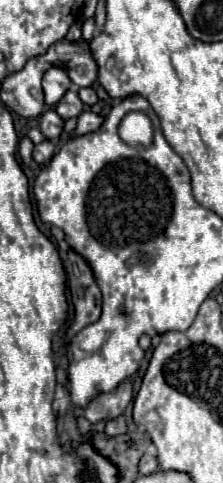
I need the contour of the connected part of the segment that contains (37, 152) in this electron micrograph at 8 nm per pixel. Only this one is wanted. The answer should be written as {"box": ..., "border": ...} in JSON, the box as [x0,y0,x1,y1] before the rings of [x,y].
{"box":[32,141,54,165],"border":[[[42,141],[40,145],[34,147],[34,153],[32,153],[32,157],[38,165],[48,163],[52,159],[52,155],[54,155],[54,143],[52,141]]]}

